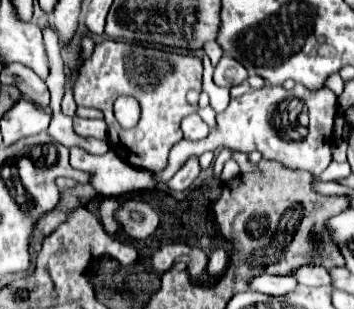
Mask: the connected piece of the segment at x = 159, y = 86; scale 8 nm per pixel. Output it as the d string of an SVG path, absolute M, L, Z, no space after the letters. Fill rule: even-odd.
M104 39L80 67L74 83L74 101L78 107L94 107L104 113L108 123L108 143L120 157L134 167L156 173L166 169L170 149L182 139L180 121L198 109L200 91L202 59ZM120 95L134 95L142 103L142 119L136 129L124 131L112 113L112 105Z

